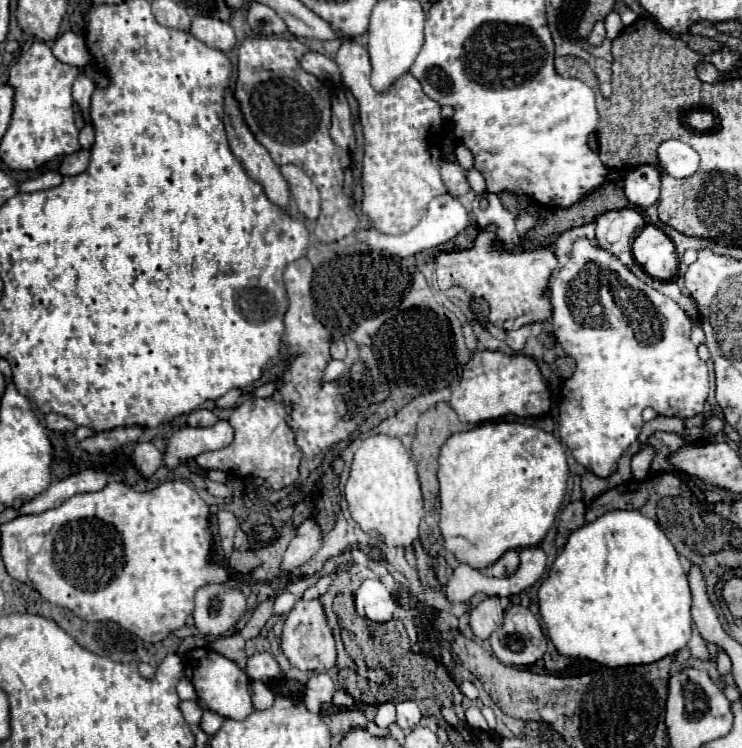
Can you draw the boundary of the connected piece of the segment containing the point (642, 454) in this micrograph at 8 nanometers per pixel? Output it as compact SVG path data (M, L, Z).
M650 446L648 448L642 448L638 454L634 454L634 458L630 462L630 468L632 468L632 476L636 480L644 480L646 478L646 472L650 470L652 456L654 456L654 450Z

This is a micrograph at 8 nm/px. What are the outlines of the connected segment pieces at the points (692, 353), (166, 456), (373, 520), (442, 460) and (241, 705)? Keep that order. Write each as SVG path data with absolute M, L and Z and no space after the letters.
M584 238L584 242L576 240L574 250L568 256L568 262L558 272L554 282L550 284L550 302L552 302L552 312L554 312L554 320L552 320L554 336L560 342L560 346L564 348L564 352L576 360L576 372L562 384L558 434L560 434L560 440L570 448L576 462L582 464L586 470L592 470L594 474L598 474L602 478L610 476L616 470L616 460L622 456L622 452L632 442L638 440L638 434L640 434L640 428L642 428L642 410L648 408L648 406L652 406L660 416L694 418L694 416L704 412L704 402L706 402L709 391L709 375L708 370L706 370L706 362L702 362L698 358L696 346L690 340L690 328L692 328L690 320L686 318L686 314L682 314L682 308L674 300L666 298L664 294L658 294L658 290L646 286L642 280L638 280L634 274L630 274L630 270L626 270L626 266L622 266L622 262L618 262L618 258L614 258L614 254L602 250L600 246L594 246L588 238Z
M226 420L216 422L210 428L190 428L184 426L172 434L166 442L166 450L162 454L162 464L168 470L174 470L180 462L192 460L202 452L220 450L228 446L234 438L234 430Z
M376 434L368 436L354 454L350 478L346 484L346 500L354 522L368 534L382 540L386 546L405 549L414 546L424 508L418 474L410 458L410 450L398 438Z
M490 422L468 432L452 434L438 456L440 482L440 534L444 548L460 562L474 570L494 564L504 552L514 548L538 546L554 524L554 516L562 506L568 482L568 464L562 444L538 426L520 422Z
M194 648L184 656L184 666L186 666L186 676L194 684L198 700L202 700L208 710L212 710L224 718L232 718L232 720L242 720L254 712L250 678L246 676L246 672L242 668L238 668L226 656L210 650L210 648Z

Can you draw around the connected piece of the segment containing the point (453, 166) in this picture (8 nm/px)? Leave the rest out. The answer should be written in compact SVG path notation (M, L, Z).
M444 162L440 176L442 176L442 182L446 184L446 188L452 196L458 198L458 196L464 196L470 192L470 186L468 186L466 176L464 176L464 168L460 168L456 162Z

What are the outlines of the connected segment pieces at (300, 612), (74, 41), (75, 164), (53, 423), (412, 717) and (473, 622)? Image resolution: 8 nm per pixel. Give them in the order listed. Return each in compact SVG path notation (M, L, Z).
M300 600L290 610L282 632L282 652L286 654L292 666L304 672L328 672L332 666L336 666L336 640L320 600Z
M72 30L56 38L56 42L52 44L52 52L60 62L76 66L76 68L84 68L90 60L90 52L88 52L84 36L74 34Z
M78 150L64 158L64 162L60 166L60 174L64 174L64 176L82 174L88 168L88 162L90 162L90 150Z
M46 414L44 416L44 426L48 430L54 430L54 432L74 432L76 430L76 424L60 414Z
M400 702L400 704L396 704L396 710L398 710L396 724L404 730L414 728L422 718L422 710L418 708L416 702Z
M490 596L484 602L480 602L474 610L470 610L470 628L472 634L480 640L488 640L490 634L502 626L504 610L500 606L500 600Z

